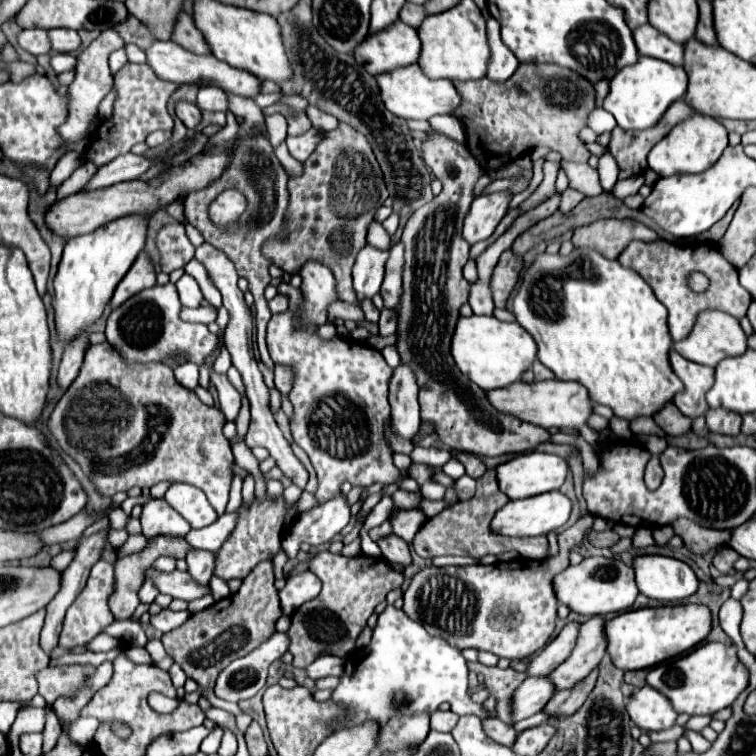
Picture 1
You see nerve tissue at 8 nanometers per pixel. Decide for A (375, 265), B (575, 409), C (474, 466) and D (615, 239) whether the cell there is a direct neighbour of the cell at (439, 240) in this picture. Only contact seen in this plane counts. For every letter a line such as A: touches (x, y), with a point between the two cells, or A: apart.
A: apart
B: touches (512, 414)
C: touches (469, 453)
D: apart

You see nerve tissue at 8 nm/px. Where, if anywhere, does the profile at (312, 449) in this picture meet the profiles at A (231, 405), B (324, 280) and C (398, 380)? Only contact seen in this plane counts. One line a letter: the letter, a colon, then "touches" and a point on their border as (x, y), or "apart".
A: apart
B: touches (301, 310)
C: touches (388, 395)

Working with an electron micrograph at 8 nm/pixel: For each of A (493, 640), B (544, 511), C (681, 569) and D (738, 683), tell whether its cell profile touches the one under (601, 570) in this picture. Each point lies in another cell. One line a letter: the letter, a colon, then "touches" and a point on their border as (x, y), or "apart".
A: touches (552, 584)
B: apart
C: touches (635, 579)
D: apart

